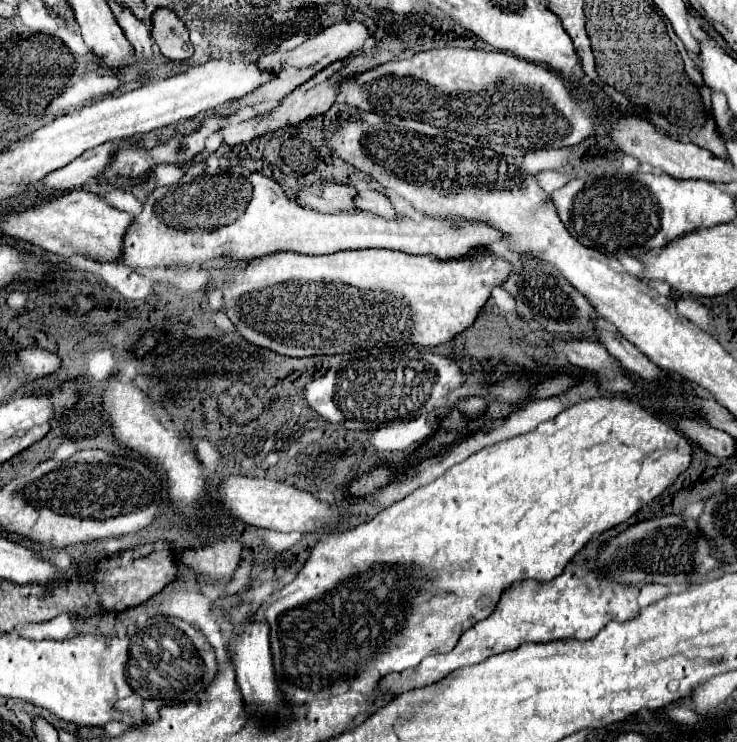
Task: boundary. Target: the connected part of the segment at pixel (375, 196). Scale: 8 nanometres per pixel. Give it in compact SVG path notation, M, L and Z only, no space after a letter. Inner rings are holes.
M360 190L360 194L356 194L356 198L354 198L354 204L356 204L356 208L366 210L366 212L374 212L382 218L394 218L396 216L388 196L384 196L382 192Z

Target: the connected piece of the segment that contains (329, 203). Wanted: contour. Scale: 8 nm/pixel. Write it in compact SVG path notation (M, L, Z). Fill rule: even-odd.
M320 180L320 182L300 186L294 200L300 206L316 208L320 212L338 212L338 210L354 210L354 204L352 204L354 194L356 194L356 188L348 184Z

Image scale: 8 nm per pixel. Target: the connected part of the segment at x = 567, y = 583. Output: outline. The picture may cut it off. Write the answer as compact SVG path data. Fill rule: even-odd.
M570 562L564 568L564 572L558 578L554 578L552 582L536 582L536 580L516 582L508 590L504 590L504 594L500 596L500 602L496 604L496 610L486 620L478 622L476 626L472 626L470 630L466 630L460 636L454 650L450 650L446 654L434 654L434 656L422 660L420 666L414 668L414 670L406 670L406 672L400 672L400 674L394 672L394 674L384 676L378 684L378 692L382 694L382 702L378 702L378 704L388 704L392 698L396 698L402 692L436 684L438 680L450 676L452 672L456 672L464 666L484 662L486 658L490 658L494 654L516 650L524 642L552 642L552 640L560 640L560 638L578 638L578 640L594 638L610 620L624 622L624 620L630 620L638 614L640 606L636 602L636 594L638 594L638 590L634 586L622 586L622 584L608 582L608 580L604 582L594 572L590 572L586 566L580 566L580 564L574 564L574 562Z

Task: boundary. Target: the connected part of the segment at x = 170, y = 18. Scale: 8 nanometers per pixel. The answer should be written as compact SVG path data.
M158 8L152 14L152 38L168 60L188 60L194 54L188 28L170 8Z

